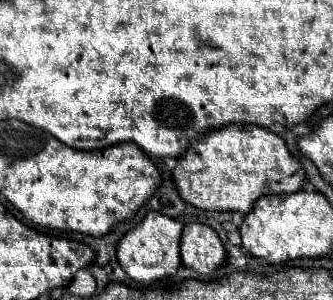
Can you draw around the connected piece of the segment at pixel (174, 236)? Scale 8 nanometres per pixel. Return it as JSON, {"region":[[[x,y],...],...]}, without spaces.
{"region":[[[148,212],[144,220],[128,230],[116,244],[116,258],[122,266],[122,270],[138,284],[152,284],[158,280],[166,280],[176,274],[180,266],[178,256],[178,236],[182,232],[182,224],[160,214],[160,212]]]}

